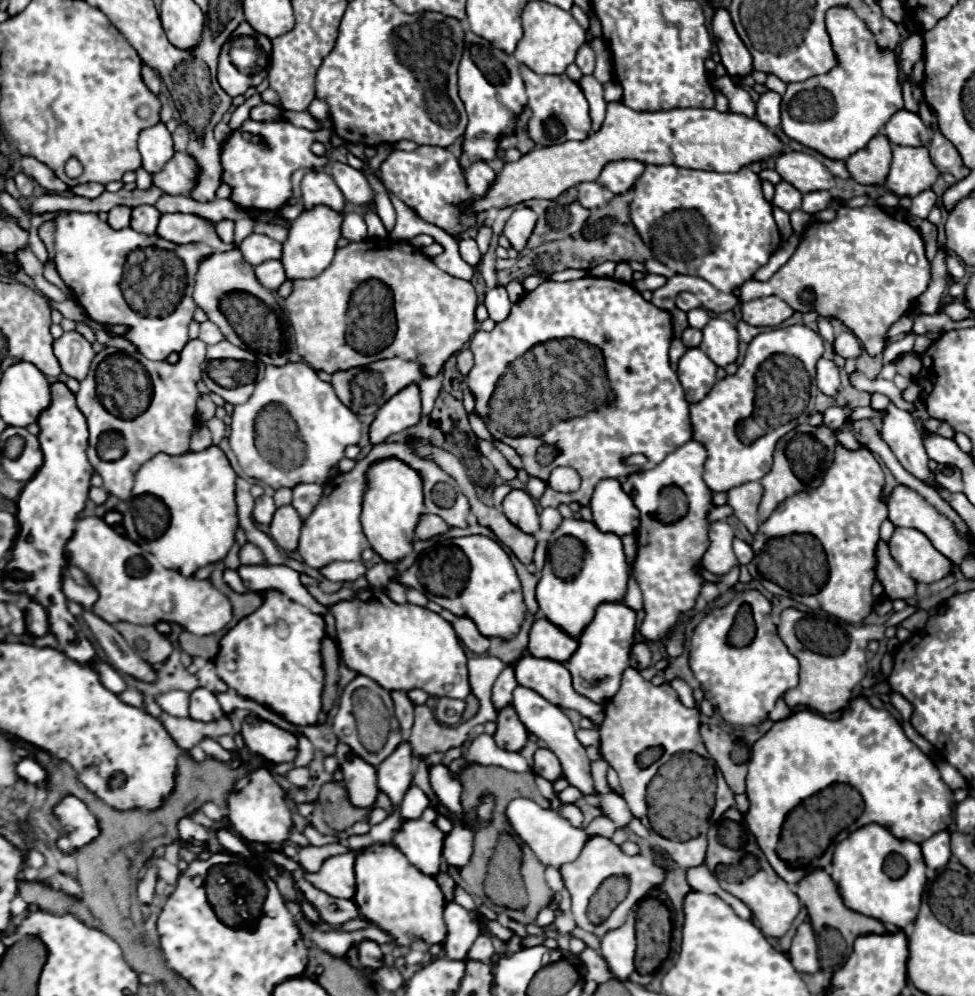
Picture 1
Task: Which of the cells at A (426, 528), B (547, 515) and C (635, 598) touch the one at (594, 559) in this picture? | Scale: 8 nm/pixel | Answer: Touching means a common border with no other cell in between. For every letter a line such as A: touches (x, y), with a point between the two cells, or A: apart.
A: apart
B: touches (558, 527)
C: touches (626, 587)

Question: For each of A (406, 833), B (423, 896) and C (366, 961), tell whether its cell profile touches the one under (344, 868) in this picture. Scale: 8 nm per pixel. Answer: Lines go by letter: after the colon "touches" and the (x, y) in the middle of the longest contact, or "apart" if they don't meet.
A: apart
B: touches (354, 875)
C: apart

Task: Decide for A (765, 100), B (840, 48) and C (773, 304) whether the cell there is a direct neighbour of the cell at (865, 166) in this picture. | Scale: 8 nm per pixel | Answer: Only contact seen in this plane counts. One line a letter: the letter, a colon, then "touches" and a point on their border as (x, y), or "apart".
A: apart
B: touches (865, 146)
C: apart

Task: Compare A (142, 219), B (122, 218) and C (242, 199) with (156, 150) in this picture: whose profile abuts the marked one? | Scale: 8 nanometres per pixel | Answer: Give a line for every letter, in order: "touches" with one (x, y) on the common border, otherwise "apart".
A: apart
B: apart
C: apart

